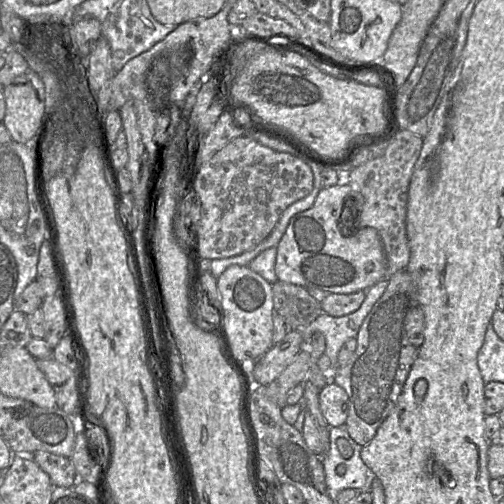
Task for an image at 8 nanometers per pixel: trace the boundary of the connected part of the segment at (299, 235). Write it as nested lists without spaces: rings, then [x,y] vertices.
[[[333,185],[323,188],[317,195],[311,208],[294,215],[277,246],[275,273],[278,280],[304,288],[318,288],[329,293],[349,294],[368,290],[386,277],[386,257],[380,236],[376,229],[363,227],[353,235],[346,234],[345,224],[341,220],[343,206],[360,208],[364,203],[363,195],[348,185]]]

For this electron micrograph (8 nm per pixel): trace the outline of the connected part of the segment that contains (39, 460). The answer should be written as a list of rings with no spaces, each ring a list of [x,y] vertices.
[[[47,451],[33,453],[34,462],[49,476],[54,487],[70,488],[78,481],[70,458]]]

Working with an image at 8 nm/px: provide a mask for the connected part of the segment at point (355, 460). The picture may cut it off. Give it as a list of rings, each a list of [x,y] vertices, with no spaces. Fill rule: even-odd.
[[[330,427],[329,450],[322,459],[325,482],[330,498],[336,501],[338,494],[346,489],[369,490],[373,479],[376,478],[361,458],[362,447],[348,433],[339,427]],[[345,438],[353,449],[353,455],[345,459],[341,456],[336,441]]]

